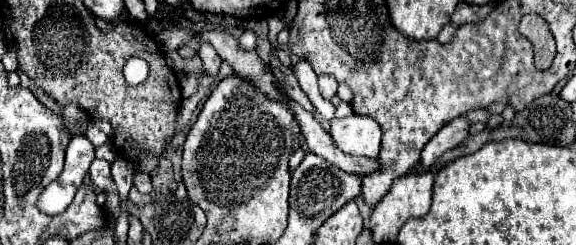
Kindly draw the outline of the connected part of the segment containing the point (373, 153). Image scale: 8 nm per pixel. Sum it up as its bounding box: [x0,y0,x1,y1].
[329,115,381,157]

